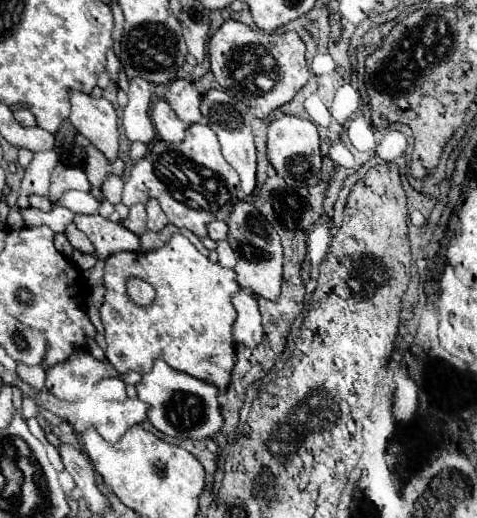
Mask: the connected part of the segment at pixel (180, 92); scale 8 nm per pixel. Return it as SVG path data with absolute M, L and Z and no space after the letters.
M175 79L167 85L165 101L171 105L171 109L177 113L177 117L187 125L199 123L203 119L203 115L199 111L201 95L195 89L195 85L185 79Z

